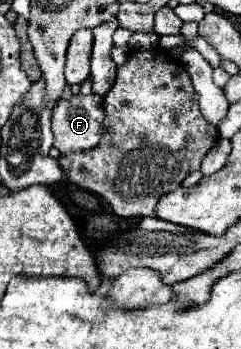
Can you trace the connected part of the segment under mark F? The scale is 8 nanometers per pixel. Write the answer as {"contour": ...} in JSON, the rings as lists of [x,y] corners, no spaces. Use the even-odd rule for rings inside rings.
{"contour":[[[70,95],[62,97],[52,115],[54,147],[60,153],[86,151],[100,143],[102,137],[102,109],[100,95]]]}

